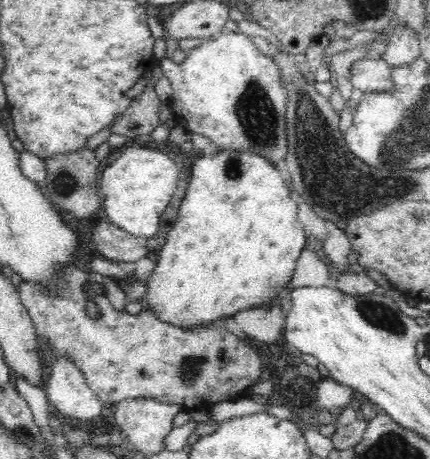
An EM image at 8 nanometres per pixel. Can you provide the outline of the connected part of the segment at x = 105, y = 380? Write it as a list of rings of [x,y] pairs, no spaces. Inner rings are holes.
[[[69,268],[63,272],[63,279],[58,275],[49,285],[21,282],[19,294],[21,303],[33,319],[37,337],[42,341],[41,360],[46,369],[55,359],[67,357],[83,371],[87,385],[103,404],[151,398],[157,402],[179,405],[184,411],[197,409],[209,414],[214,404],[239,399],[250,386],[258,382],[263,372],[261,354],[245,340],[227,331],[221,321],[214,322],[213,325],[199,325],[198,330],[185,330],[159,320],[151,309],[146,308],[138,314],[119,312],[113,309],[105,295],[97,294],[95,298],[90,298],[86,294],[89,282],[89,276],[85,272]],[[89,301],[93,301],[101,309],[99,317],[91,318],[87,315],[86,304]]]

